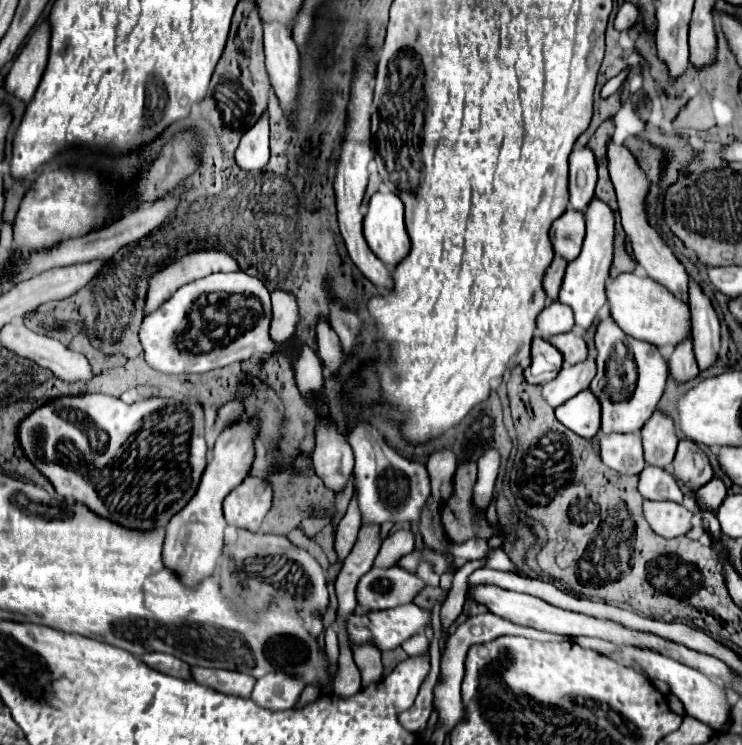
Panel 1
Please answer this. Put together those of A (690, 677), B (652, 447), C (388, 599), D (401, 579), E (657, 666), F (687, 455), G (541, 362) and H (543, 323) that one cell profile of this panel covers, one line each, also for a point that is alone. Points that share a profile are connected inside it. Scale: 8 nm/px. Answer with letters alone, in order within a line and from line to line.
A E
B
C D
F
G
H

